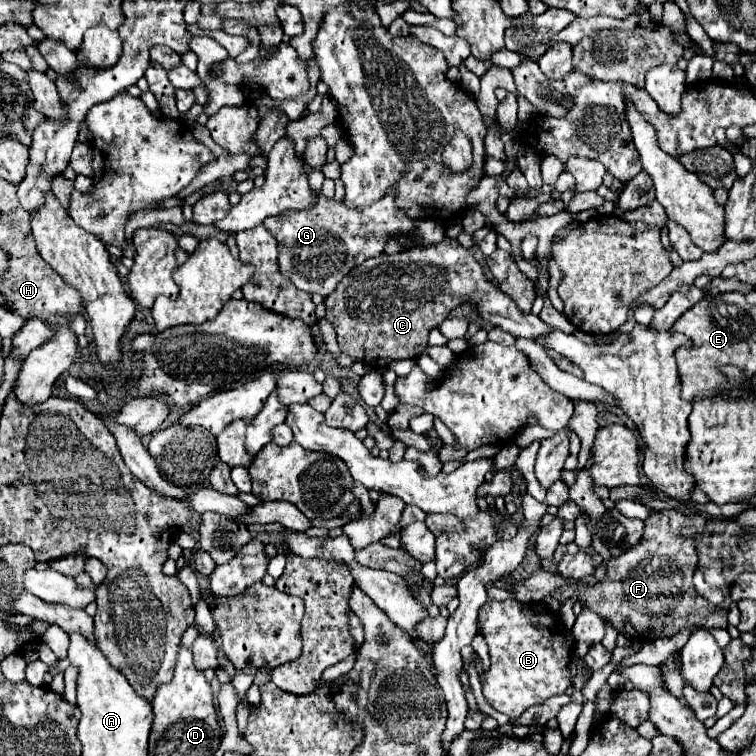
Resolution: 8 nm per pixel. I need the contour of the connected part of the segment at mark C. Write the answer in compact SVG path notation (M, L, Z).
M449 235L433 247L401 249L393 255L367 259L361 267L349 271L337 285L337 291L329 295L325 317L335 327L341 355L349 355L373 371L381 371L393 361L419 359L427 347L429 331L465 299L477 303L479 315L489 325L497 325L515 337L537 339L555 331L553 325L541 321L537 315L521 313L499 287L485 279L471 251L449 239Z

